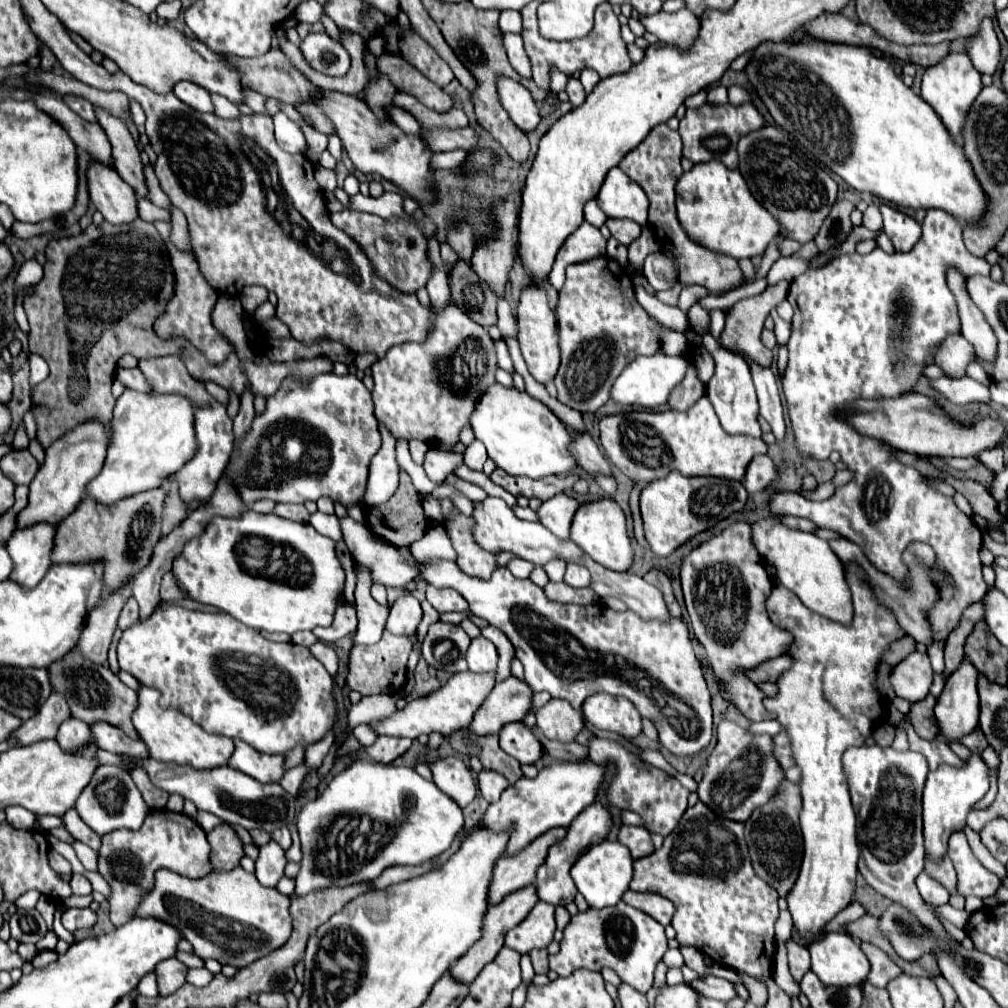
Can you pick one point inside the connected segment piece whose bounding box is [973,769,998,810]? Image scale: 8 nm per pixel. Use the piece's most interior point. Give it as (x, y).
(991, 794)

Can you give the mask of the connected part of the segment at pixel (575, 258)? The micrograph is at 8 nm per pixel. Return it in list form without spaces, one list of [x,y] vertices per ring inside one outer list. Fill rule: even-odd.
[[[583,221],[583,225],[565,239],[565,245],[561,245],[555,265],[549,273],[549,283],[555,289],[561,289],[565,283],[567,265],[601,257],[605,255],[605,247],[607,247],[607,239],[599,233],[599,229]]]

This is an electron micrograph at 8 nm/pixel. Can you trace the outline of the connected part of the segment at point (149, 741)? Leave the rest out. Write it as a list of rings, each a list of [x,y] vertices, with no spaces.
[[[141,685],[137,695],[139,695],[139,707],[133,713],[133,725],[139,731],[139,737],[147,745],[147,751],[153,759],[177,765],[191,765],[195,769],[215,769],[229,765],[229,759],[235,751],[233,739],[213,737],[211,733],[205,733],[199,725],[193,725],[193,721],[189,721],[189,717],[185,717],[181,711],[161,707],[157,689]]]

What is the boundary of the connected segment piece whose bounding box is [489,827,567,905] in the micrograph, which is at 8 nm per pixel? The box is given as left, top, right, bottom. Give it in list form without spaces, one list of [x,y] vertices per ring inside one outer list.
[[[555,827],[533,839],[519,855],[503,857],[493,867],[493,879],[489,885],[489,905],[497,905],[505,895],[527,887],[535,881],[537,867],[545,861],[547,849],[565,837],[565,827]]]

